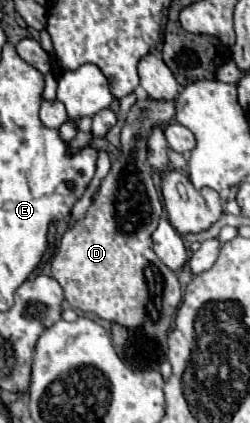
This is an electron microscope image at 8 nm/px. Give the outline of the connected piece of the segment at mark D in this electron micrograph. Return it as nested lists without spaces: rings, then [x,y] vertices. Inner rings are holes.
[[[153,98],[135,100],[135,104],[131,106],[131,110],[129,110],[127,116],[125,116],[125,124],[123,124],[121,134],[119,134],[119,138],[121,138],[121,154],[119,154],[119,158],[113,160],[111,170],[109,170],[109,174],[103,178],[101,188],[99,188],[99,192],[97,192],[93,204],[89,206],[87,214],[85,214],[81,220],[77,220],[77,222],[73,224],[73,228],[69,228],[69,230],[65,232],[65,236],[63,236],[63,240],[61,240],[61,246],[59,246],[59,250],[57,250],[55,258],[53,258],[53,278],[61,284],[63,294],[65,294],[65,300],[69,302],[71,308],[81,310],[81,312],[93,312],[93,314],[97,314],[101,320],[117,322],[117,324],[121,324],[121,326],[125,326],[125,328],[139,328],[139,326],[143,326],[143,330],[145,330],[149,336],[167,334],[167,330],[169,330],[169,326],[171,326],[171,322],[173,322],[173,316],[175,316],[175,312],[177,312],[177,306],[179,306],[179,302],[181,302],[181,290],[179,290],[179,280],[177,280],[175,272],[169,270],[169,268],[155,256],[155,252],[153,252],[153,248],[151,248],[151,234],[153,234],[153,230],[157,228],[157,222],[159,222],[159,218],[161,218],[163,208],[161,208],[161,200],[159,200],[159,194],[157,194],[155,184],[153,184],[153,178],[151,178],[151,170],[147,168],[147,138],[149,138],[151,130],[157,128],[157,126],[167,126],[173,118],[175,118],[175,102],[173,102],[173,100],[153,100]]]

